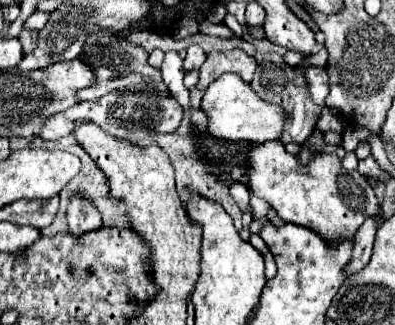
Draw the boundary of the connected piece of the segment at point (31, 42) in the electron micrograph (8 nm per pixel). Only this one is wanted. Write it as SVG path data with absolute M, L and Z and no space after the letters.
M21 31L19 41L23 45L23 53L27 55L27 53L31 53L37 47L37 33L25 33L25 31Z

